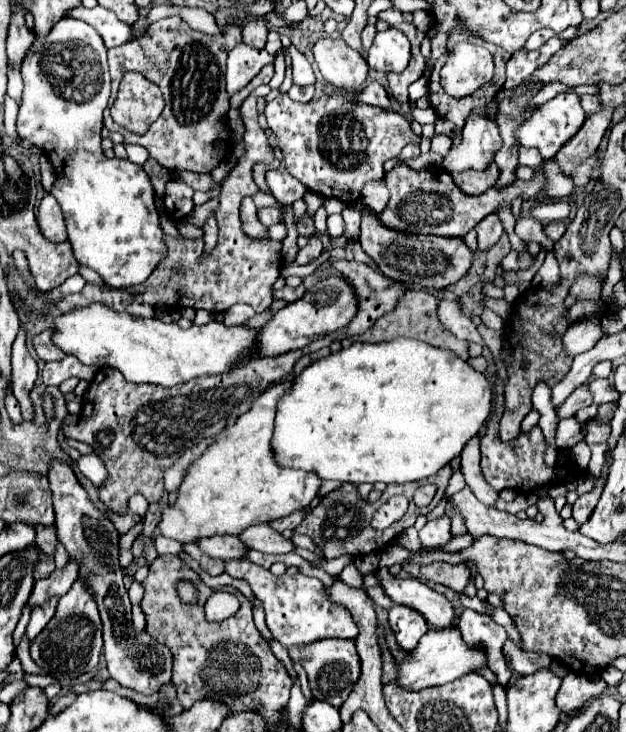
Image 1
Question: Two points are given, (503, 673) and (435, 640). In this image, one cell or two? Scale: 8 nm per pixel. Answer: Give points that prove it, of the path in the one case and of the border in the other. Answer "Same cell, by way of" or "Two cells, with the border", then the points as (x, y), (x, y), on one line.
Two cells, with the border (458, 628), (464, 643), (467, 643), (470, 647), (480, 648), (480, 651), (486, 653), (487, 667)

